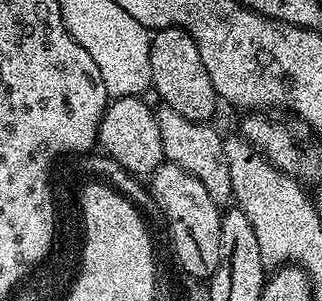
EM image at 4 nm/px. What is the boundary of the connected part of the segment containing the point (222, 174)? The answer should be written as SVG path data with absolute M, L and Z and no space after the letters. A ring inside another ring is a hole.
M162 104L156 110L159 123L159 139L163 139L165 161L171 165L178 165L199 179L203 187L211 195L211 199L219 207L225 207L233 201L233 188L231 187L231 171L227 171L225 152L223 151L222 134L217 134L212 124L203 121L183 119L179 111L171 111L171 107Z

